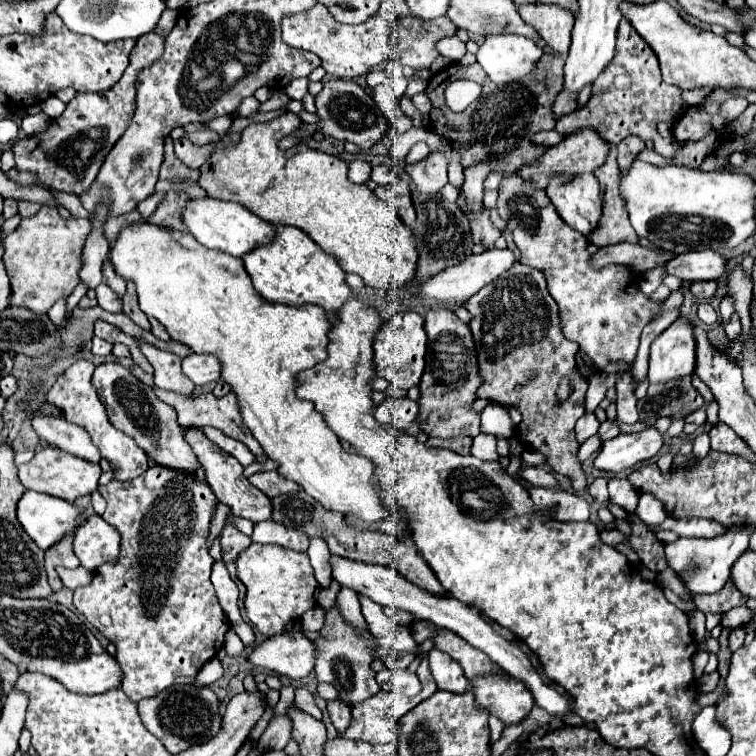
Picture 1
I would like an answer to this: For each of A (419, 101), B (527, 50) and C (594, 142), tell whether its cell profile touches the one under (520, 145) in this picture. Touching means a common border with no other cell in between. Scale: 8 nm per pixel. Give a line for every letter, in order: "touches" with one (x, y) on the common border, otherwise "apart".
A: touches (428, 98)
B: touches (510, 81)
C: touches (537, 162)

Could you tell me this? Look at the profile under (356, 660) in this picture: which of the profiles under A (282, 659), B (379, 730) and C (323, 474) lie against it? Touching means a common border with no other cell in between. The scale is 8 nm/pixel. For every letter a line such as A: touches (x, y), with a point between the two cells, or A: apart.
A: touches (315, 655)
B: touches (367, 698)
C: apart

